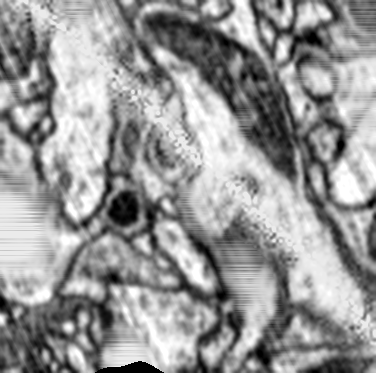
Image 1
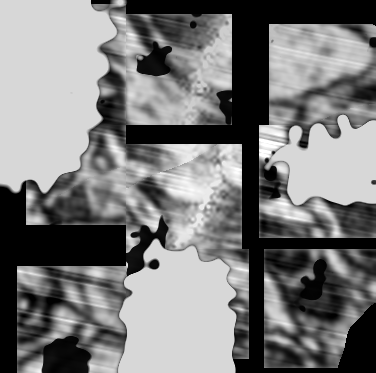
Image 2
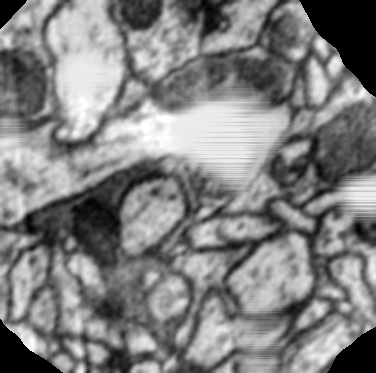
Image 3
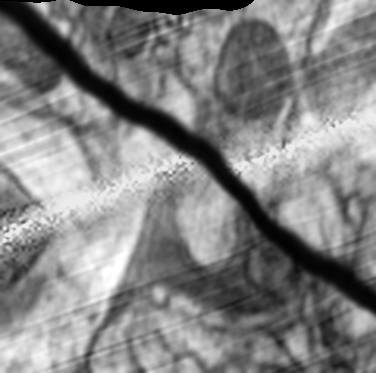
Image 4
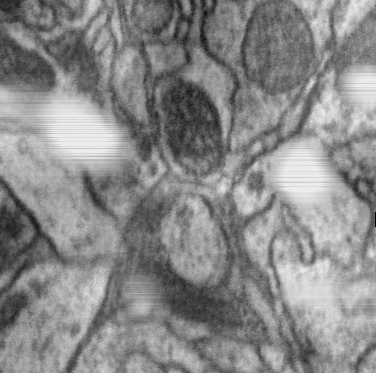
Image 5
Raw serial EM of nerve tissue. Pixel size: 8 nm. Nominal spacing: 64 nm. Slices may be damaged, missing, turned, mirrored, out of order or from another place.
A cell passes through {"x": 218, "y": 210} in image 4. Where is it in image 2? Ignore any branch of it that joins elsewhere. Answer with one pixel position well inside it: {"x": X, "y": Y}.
{"x": 183, "y": 176}

